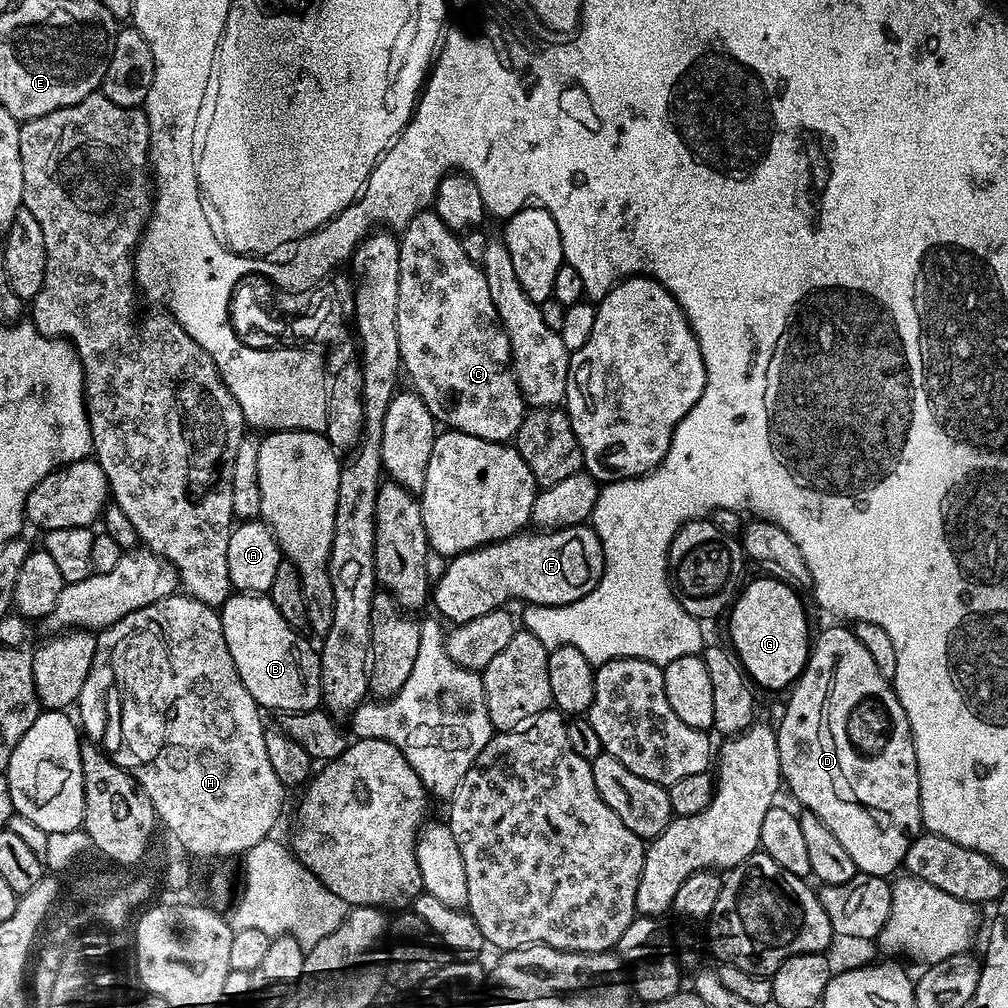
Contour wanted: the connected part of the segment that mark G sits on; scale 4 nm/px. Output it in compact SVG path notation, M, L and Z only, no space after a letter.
M771 578L760 579L764 580L752 580L749 584L747 581L731 605L730 615L727 617L728 632L732 635L731 647L743 664L745 672L757 685L760 683L764 688L788 690L795 685L808 665L810 636L808 640L808 620L804 617L804 604L796 597L799 596L797 589L791 588L789 584Z

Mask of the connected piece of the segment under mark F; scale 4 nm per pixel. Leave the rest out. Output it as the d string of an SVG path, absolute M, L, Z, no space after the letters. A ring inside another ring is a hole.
M591 527L521 530L497 544L487 544L451 557L447 561L445 572L435 577L430 600L433 605L436 603L437 610L441 612L439 615L445 621L448 619L449 625L455 626L474 618L482 618L482 614L490 614L490 610L507 605L511 596L516 600L524 600L525 605L541 604L560 608L563 604L578 602L598 586L603 573L604 547L600 545L600 540Z

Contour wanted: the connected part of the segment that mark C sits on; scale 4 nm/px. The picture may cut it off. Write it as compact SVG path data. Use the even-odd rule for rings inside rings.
M425 210L413 218L402 229L400 241L400 273L398 274L398 346L400 347L400 363L403 371L412 379L411 387L429 407L430 414L441 425L449 429L474 434L474 438L486 438L508 442L513 439L522 426L526 415L526 405L523 396L520 395L520 387L516 381L516 372L512 368L512 351L510 350L510 338L498 318L498 310L490 298L490 286L486 286L486 278L481 265L475 264L470 258L466 258L466 250L462 250L460 236L450 231L446 222L438 216L434 210Z

